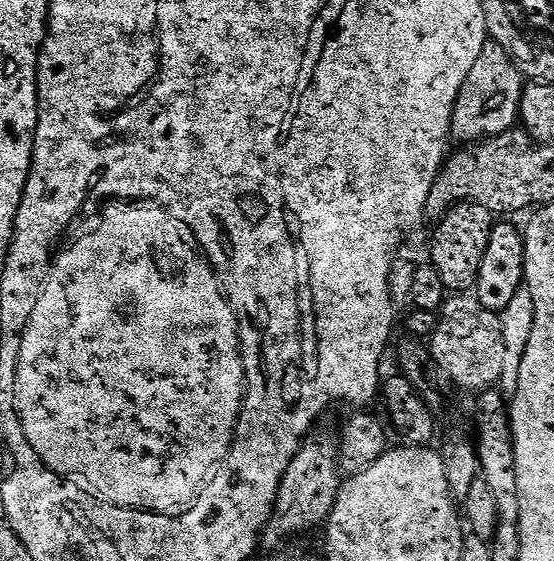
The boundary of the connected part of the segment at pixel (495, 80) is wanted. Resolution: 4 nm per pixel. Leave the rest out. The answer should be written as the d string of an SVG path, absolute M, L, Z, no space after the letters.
M486 42L483 53L479 53L479 61L475 61L475 69L471 69L461 95L457 98L452 138L456 142L458 139L461 145L476 145L505 131L514 130L521 117L521 98L526 86L527 80L519 73L513 58L497 43Z

